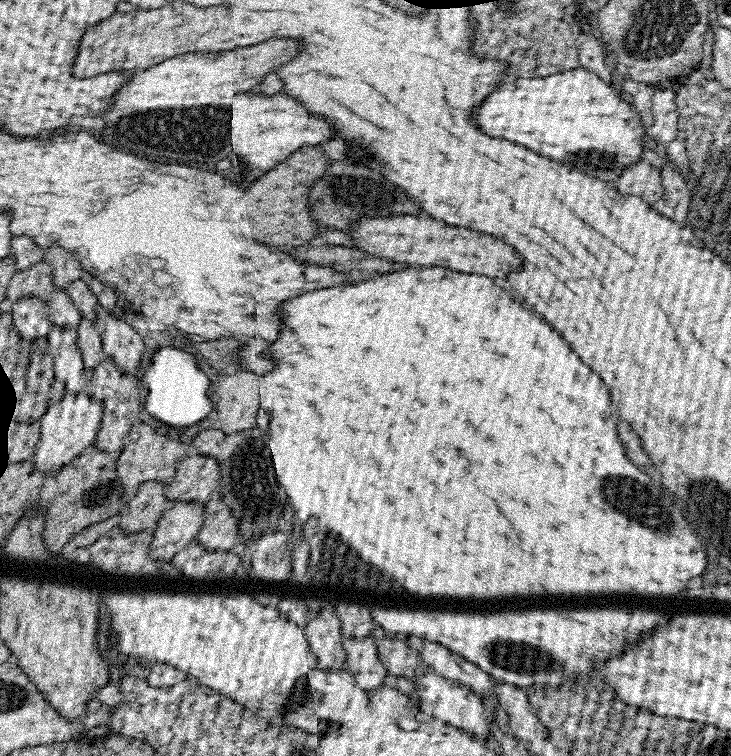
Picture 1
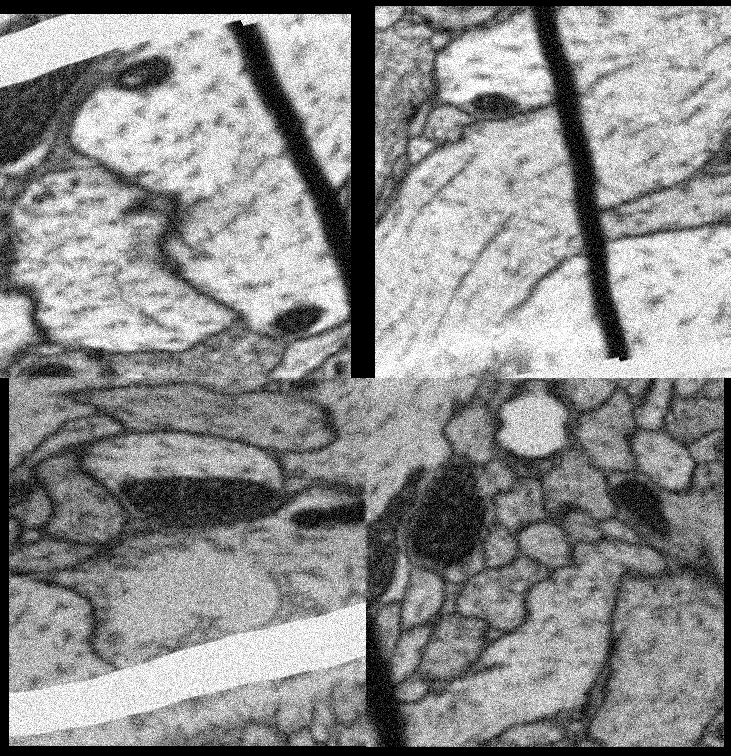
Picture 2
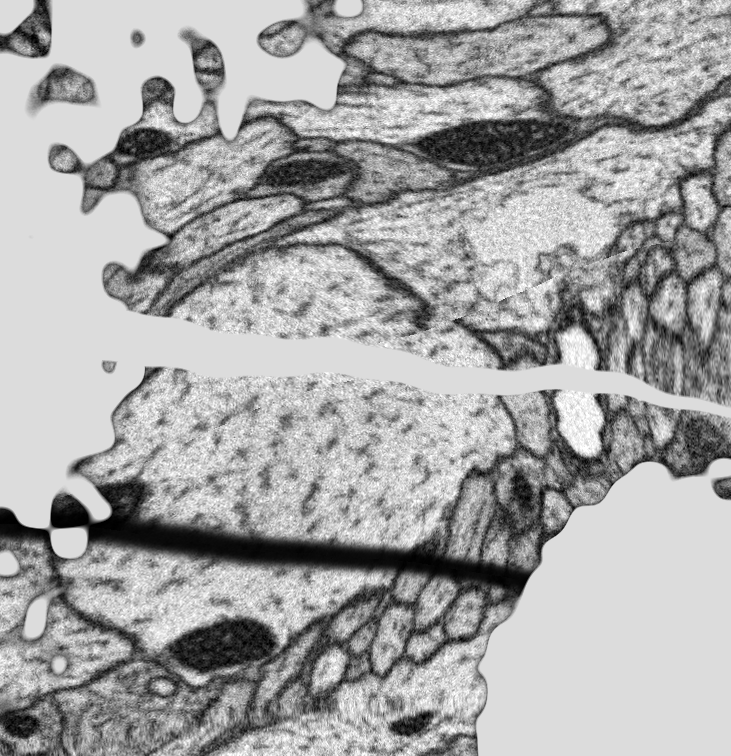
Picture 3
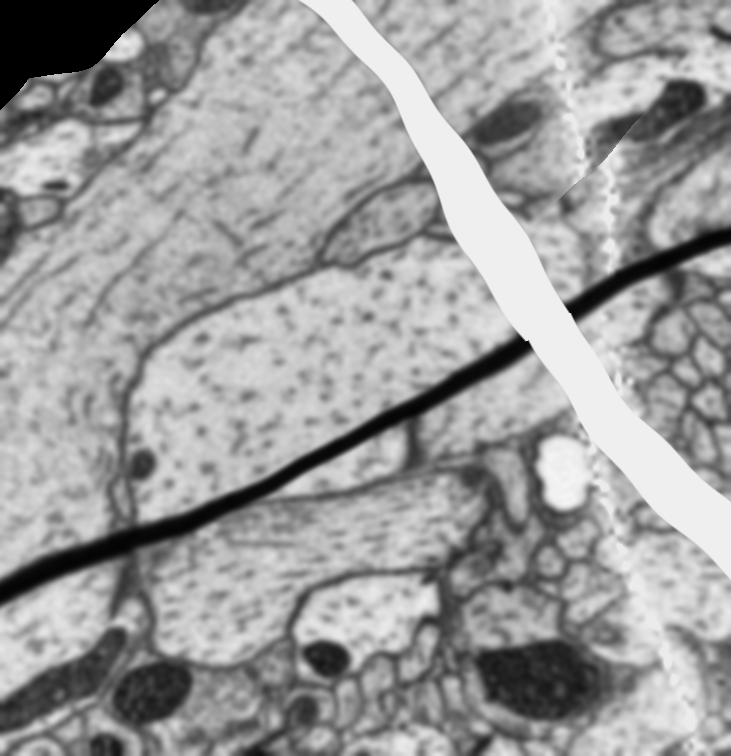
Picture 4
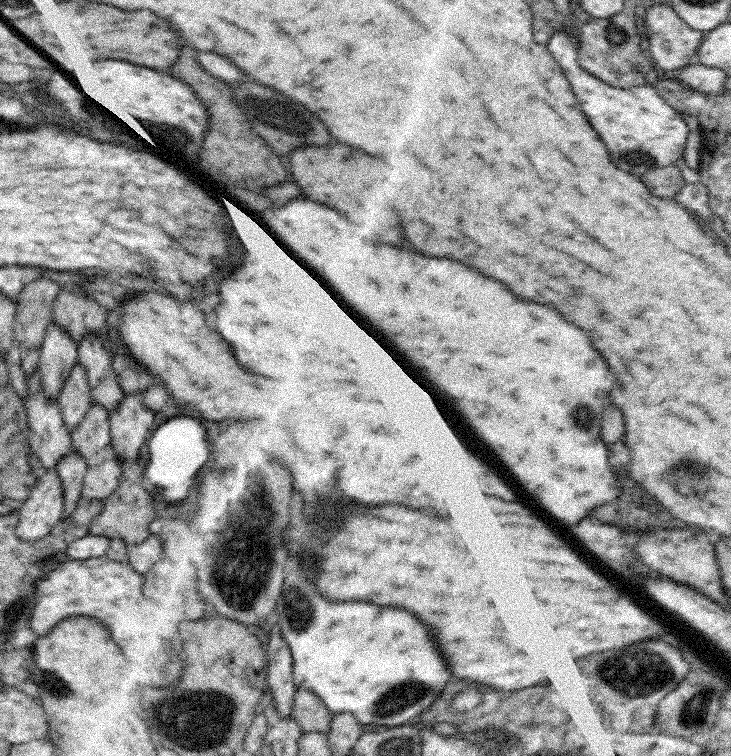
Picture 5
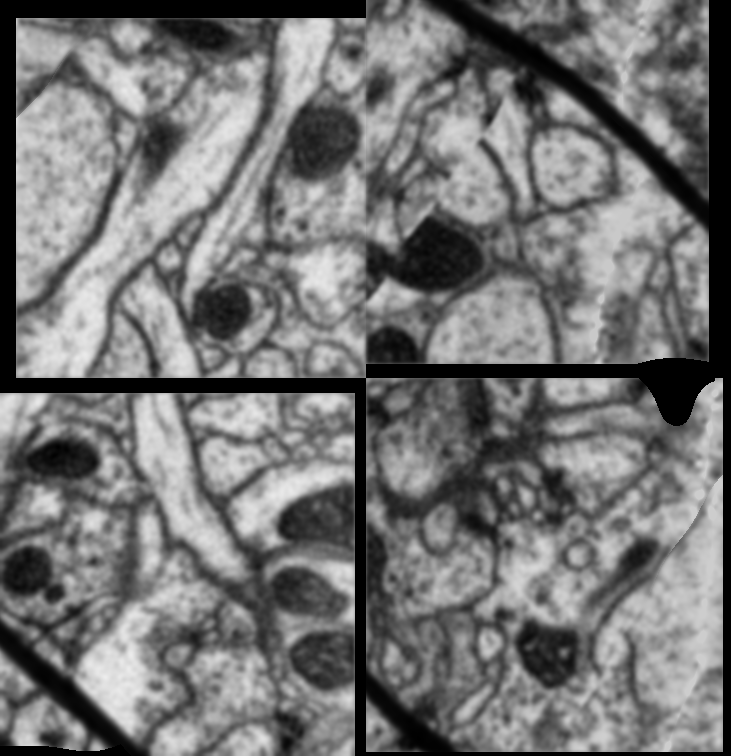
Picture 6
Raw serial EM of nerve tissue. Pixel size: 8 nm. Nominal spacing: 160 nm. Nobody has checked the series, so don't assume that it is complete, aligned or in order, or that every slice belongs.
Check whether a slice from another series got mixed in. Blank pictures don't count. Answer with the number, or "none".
6

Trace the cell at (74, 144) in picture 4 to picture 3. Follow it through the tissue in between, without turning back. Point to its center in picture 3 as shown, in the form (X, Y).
(442, 124)

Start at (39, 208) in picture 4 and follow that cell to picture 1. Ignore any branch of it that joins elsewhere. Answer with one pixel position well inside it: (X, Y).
(648, 182)

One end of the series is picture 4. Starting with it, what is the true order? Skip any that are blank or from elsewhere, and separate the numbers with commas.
4, 5, 2, 1, 3

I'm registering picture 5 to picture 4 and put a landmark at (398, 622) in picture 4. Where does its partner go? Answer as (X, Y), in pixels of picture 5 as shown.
(304, 677)

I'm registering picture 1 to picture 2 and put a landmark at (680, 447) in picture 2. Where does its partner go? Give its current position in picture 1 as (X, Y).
(36, 440)

